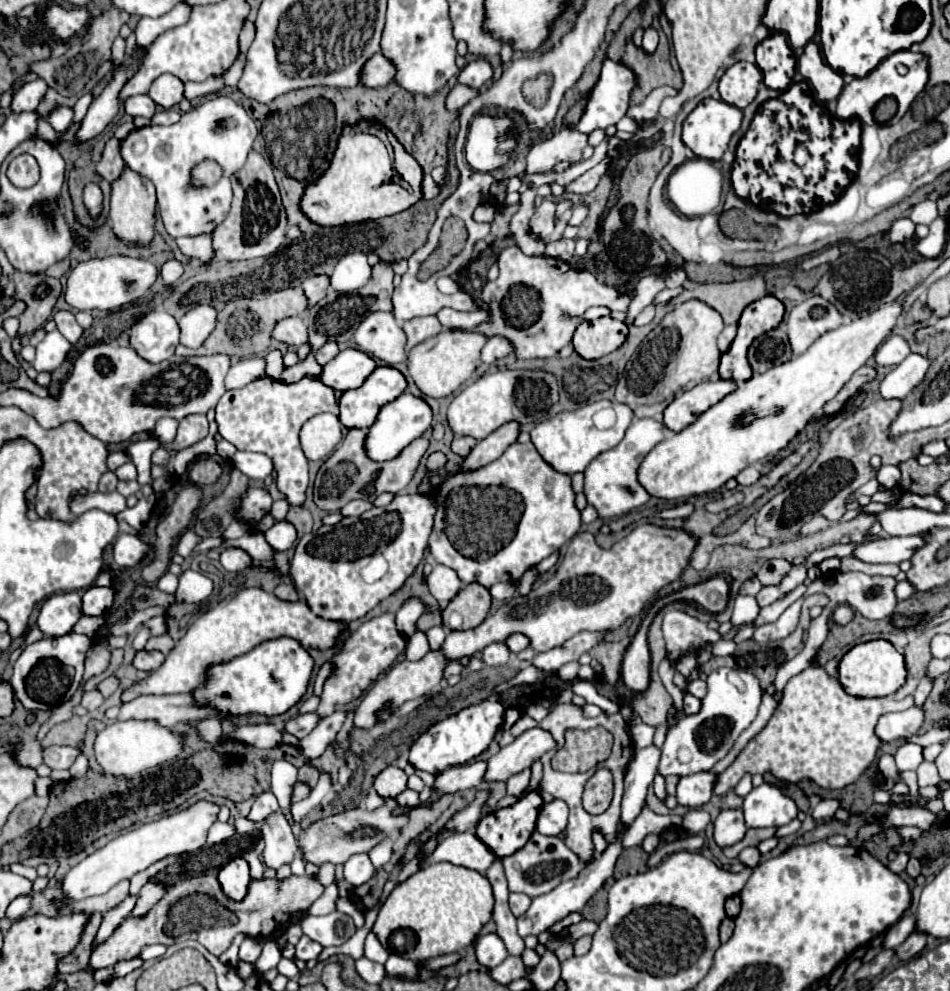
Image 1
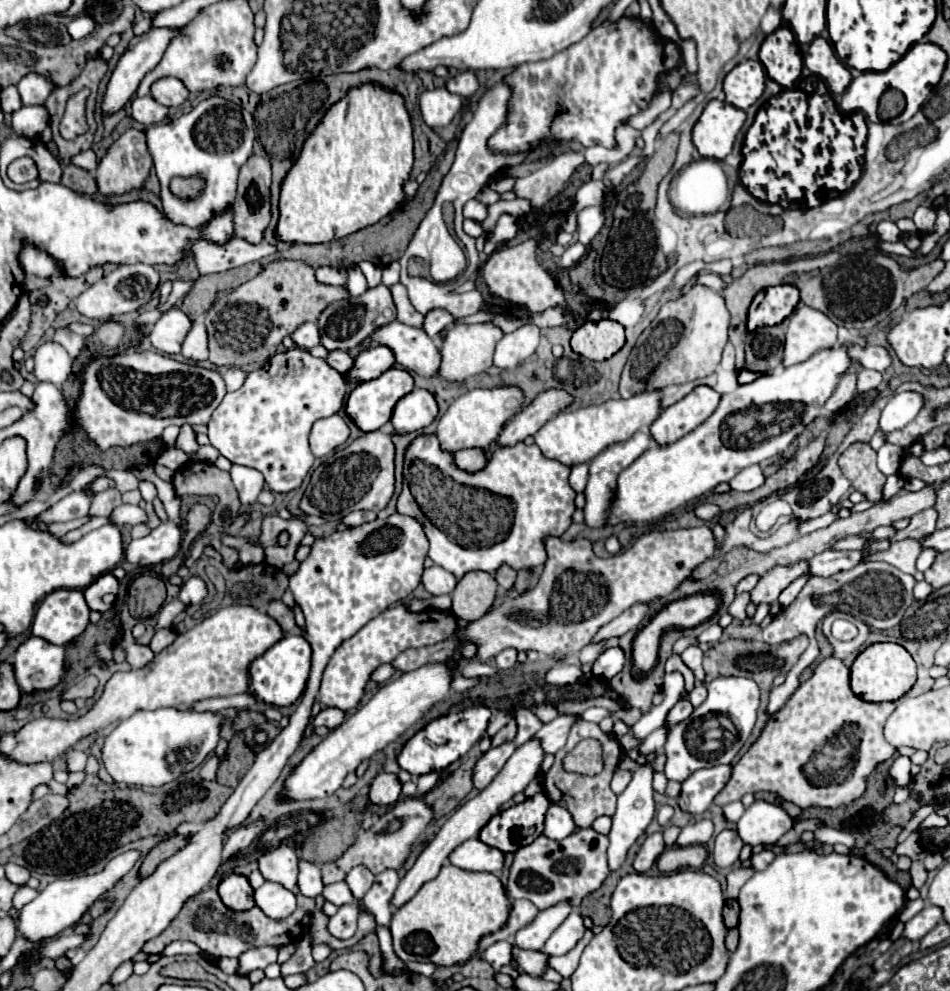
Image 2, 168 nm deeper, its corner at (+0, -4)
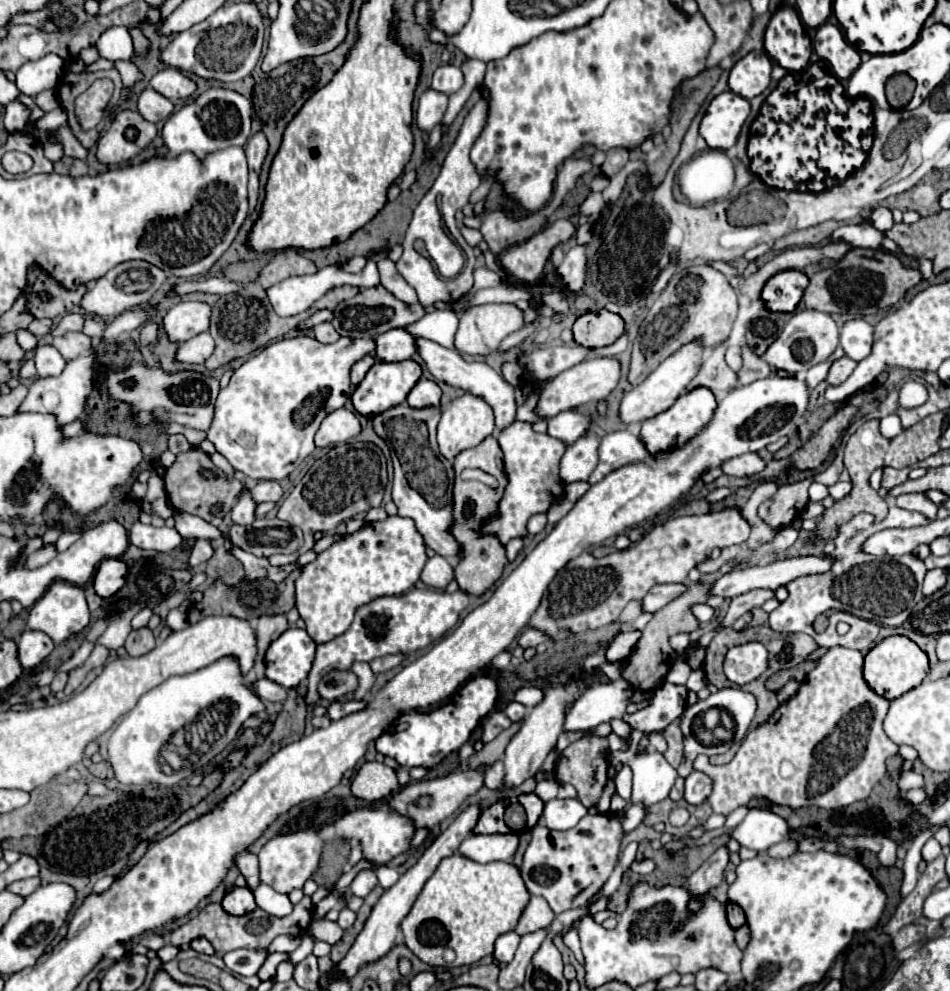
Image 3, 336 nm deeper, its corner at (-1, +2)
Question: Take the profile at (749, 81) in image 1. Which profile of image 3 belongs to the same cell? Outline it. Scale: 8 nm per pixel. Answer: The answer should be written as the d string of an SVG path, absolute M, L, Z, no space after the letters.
M763 50L749 52L733 66L733 70L729 74L729 88L735 94L751 100L769 86L771 68L773 68L773 62L767 52L763 52Z

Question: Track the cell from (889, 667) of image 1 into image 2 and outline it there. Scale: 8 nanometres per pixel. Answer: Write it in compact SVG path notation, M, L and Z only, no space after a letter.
M894 642L884 644L870 644L866 650L862 650L852 668L850 668L850 688L852 692L868 702L894 702L900 696L904 696L916 682L916 662L912 656Z

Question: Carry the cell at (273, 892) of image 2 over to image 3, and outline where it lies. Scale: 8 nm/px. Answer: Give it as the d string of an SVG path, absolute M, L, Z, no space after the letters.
M261 884L253 894L255 894L257 906L271 916L283 918L283 916L291 914L291 910L293 910L293 904L289 902L289 898L285 894L271 890L271 886L267 886L267 884Z

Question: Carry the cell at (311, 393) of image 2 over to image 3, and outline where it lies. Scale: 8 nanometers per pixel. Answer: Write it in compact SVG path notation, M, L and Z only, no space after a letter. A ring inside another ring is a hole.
M297 336L291 340L279 340L251 356L241 364L227 388L217 396L214 406L213 424L207 432L207 438L213 442L217 452L229 460L229 464L243 472L251 480L281 480L289 476L297 464L315 450L313 436L319 430L323 418L337 408L343 408L351 394L349 372L351 366L363 356L375 352L375 340L353 340L339 338L333 344L321 344L309 336ZM305 404L305 418L297 422L297 408Z

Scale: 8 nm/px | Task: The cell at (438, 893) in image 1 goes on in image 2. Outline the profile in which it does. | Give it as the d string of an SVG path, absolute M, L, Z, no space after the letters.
M444 864L434 880L426 882L412 900L392 914L390 934L394 952L404 962L434 962L436 966L462 964L476 954L476 946L484 934L496 932L506 924L508 912L510 900L494 874L468 872Z

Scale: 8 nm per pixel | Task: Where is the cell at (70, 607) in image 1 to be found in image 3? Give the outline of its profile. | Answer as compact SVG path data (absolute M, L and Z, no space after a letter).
M69 582L51 584L47 594L43 594L43 598L39 598L33 604L33 608L29 610L29 618L27 618L27 626L31 630L45 632L55 644L61 644L71 634L81 632L87 624L89 624L89 608L87 608L87 602L85 602L85 592L83 592L83 588L73 586Z

